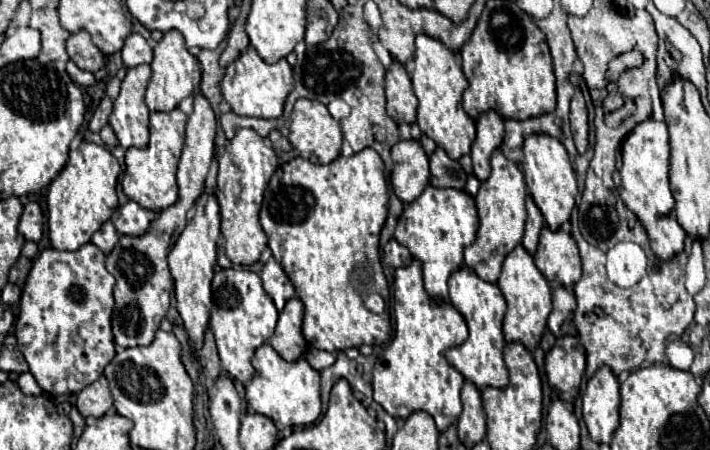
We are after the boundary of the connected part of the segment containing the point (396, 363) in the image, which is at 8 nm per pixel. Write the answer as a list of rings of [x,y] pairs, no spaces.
[[[412,258],[410,264],[396,268],[394,274],[394,320],[396,320],[396,332],[386,348],[386,352],[376,360],[374,366],[374,400],[394,418],[406,418],[414,410],[424,410],[428,412],[438,430],[444,430],[446,426],[454,424],[456,418],[462,412],[462,402],[460,402],[460,388],[464,384],[464,376],[446,360],[444,352],[450,346],[456,346],[466,340],[468,336],[468,326],[462,318],[462,314],[446,300],[432,300],[430,294],[424,288],[422,282],[422,262]]]

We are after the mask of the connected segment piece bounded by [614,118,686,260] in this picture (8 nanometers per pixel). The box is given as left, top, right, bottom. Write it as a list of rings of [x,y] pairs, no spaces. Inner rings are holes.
[[[650,118],[644,120],[642,124],[636,124],[630,136],[624,140],[620,150],[620,160],[614,172],[614,184],[618,188],[620,198],[646,228],[652,252],[660,260],[668,260],[674,254],[682,252],[686,236],[686,232],[682,230],[682,226],[674,216],[674,196],[668,182],[668,170],[670,170],[668,158],[670,158],[668,128],[664,122]]]

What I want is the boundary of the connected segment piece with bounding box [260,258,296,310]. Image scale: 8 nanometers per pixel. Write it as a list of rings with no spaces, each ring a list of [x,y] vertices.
[[[270,258],[270,260],[264,264],[264,268],[262,268],[262,272],[260,272],[260,278],[262,278],[262,284],[264,284],[266,294],[274,300],[274,306],[276,306],[278,310],[282,310],[284,304],[286,304],[290,298],[294,298],[296,292],[294,292],[292,282],[288,280],[288,276],[286,276],[284,270],[282,270],[282,266],[280,266],[274,258]]]

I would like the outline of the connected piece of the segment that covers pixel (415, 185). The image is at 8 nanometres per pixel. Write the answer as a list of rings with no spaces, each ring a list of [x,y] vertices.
[[[400,140],[392,148],[392,160],[394,192],[404,204],[410,204],[410,200],[416,200],[422,194],[422,188],[426,188],[430,178],[428,156],[418,140]]]

